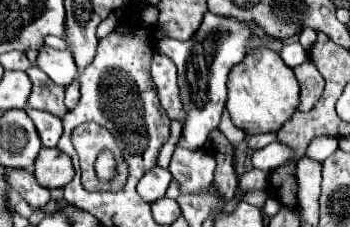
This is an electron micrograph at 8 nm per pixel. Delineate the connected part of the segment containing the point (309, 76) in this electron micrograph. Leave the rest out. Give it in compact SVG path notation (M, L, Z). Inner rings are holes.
M305 60L301 66L293 68L293 72L301 84L299 112L309 112L323 94L323 76L317 72L317 68L315 68L315 64L311 64L311 60Z

